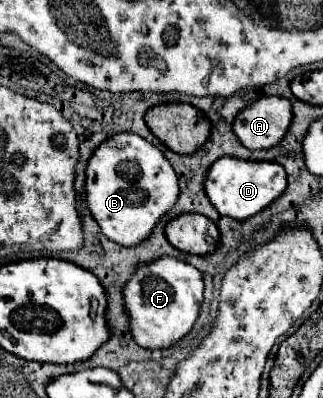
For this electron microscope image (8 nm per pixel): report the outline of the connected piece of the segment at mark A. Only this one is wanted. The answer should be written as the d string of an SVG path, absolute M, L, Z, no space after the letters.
M260 96L232 122L232 130L246 148L272 148L290 126L290 102L280 96Z

